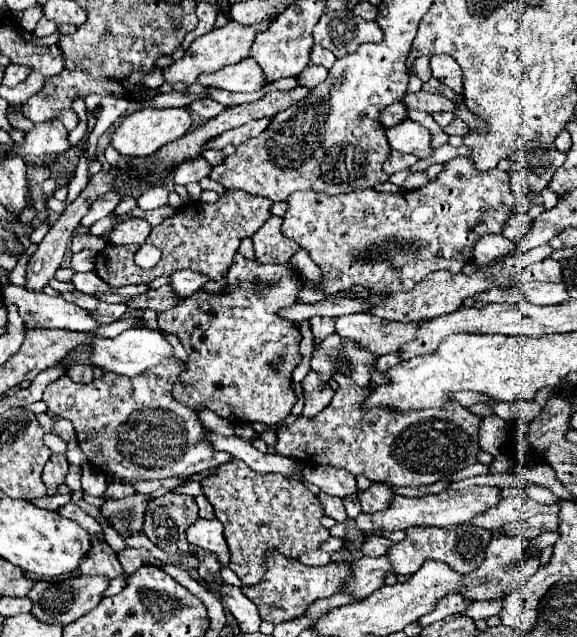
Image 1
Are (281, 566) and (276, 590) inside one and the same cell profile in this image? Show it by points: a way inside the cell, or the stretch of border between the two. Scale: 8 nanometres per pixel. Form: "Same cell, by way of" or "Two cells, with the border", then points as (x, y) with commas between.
Same cell, by way of (278, 578)

